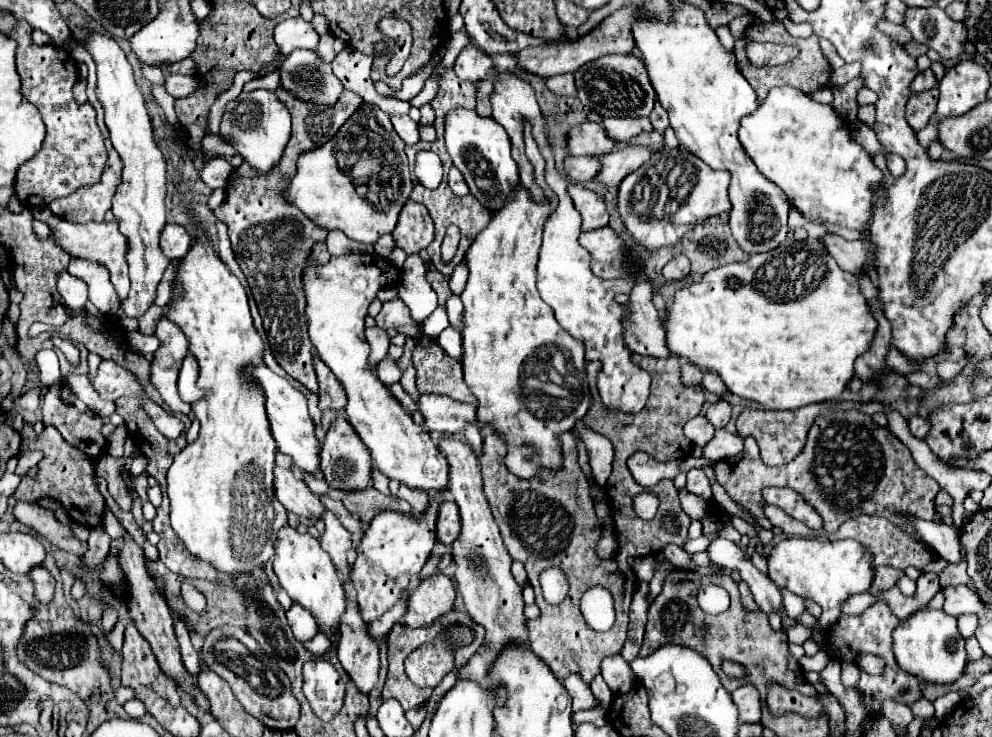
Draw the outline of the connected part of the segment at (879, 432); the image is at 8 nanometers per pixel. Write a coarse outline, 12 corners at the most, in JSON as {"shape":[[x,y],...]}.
{"shape":[[860,411],[826,413],[768,467],[754,437],[714,465],[762,528],[762,487],[816,505],[824,531],[862,513],[932,519],[940,485]]}

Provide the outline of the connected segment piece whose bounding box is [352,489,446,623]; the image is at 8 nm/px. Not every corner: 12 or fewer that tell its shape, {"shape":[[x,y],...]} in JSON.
{"shape":[[440,489],[420,517],[388,509],[356,549],[366,623],[402,597],[436,543]]}

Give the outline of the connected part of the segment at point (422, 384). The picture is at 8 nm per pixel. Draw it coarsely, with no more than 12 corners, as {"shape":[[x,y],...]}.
{"shape":[[416,341],[412,361],[420,393],[476,401],[460,361],[436,341]]}

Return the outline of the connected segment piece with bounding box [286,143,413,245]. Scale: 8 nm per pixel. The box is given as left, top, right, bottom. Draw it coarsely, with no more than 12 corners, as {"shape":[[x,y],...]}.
{"shape":[[336,143],[304,153],[286,197],[312,221],[374,245],[413,189],[378,211],[338,167]]}

